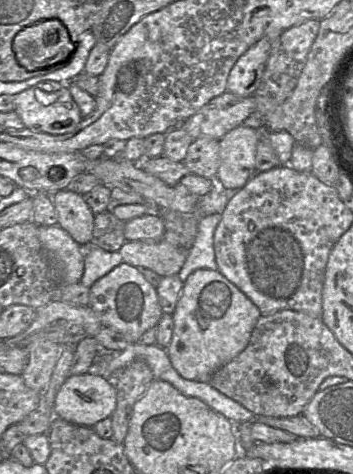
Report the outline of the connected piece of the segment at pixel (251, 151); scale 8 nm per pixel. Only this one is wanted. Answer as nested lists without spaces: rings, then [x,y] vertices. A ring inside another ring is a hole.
[[[238,126],[234,128],[219,140],[220,166],[215,181],[221,188],[226,190],[240,190],[247,184],[247,182],[254,174],[262,173],[262,172],[256,172],[257,142],[258,142],[258,131],[253,128],[244,126]]]

